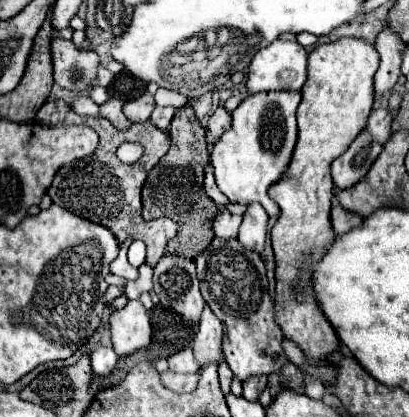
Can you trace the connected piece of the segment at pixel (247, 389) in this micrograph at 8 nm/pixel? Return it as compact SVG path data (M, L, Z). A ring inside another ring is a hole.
M255 376L255 378L247 378L243 382L243 398L247 400L257 400L259 394L263 392L263 388L267 386L267 378L265 376Z

